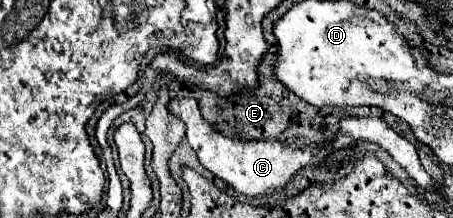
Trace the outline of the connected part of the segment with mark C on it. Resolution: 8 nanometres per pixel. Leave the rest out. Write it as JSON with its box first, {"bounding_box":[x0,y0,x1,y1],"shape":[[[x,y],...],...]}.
{"bounding_box":[169,98,313,196],"shape":[[[193,98],[185,100],[171,100],[169,102],[171,114],[175,114],[181,122],[187,126],[187,142],[197,152],[199,162],[213,172],[217,178],[221,178],[225,184],[233,186],[239,194],[245,196],[271,196],[273,190],[285,190],[287,184],[293,180],[297,172],[307,168],[313,158],[313,148],[291,148],[289,144],[277,142],[277,140],[235,140],[219,134],[209,126],[199,112],[199,106]]]}

